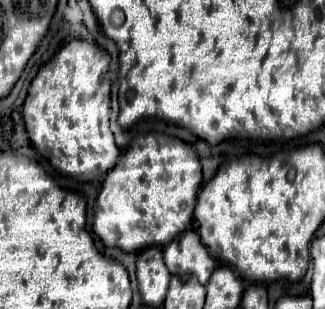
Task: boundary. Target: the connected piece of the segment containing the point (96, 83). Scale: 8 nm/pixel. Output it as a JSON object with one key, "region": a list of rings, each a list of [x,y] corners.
{"region":[[[71,40],[31,82],[23,106],[25,130],[31,144],[55,170],[81,182],[91,182],[107,174],[119,158],[119,148],[109,128],[109,98],[111,78],[107,52],[99,50],[93,42]]]}

